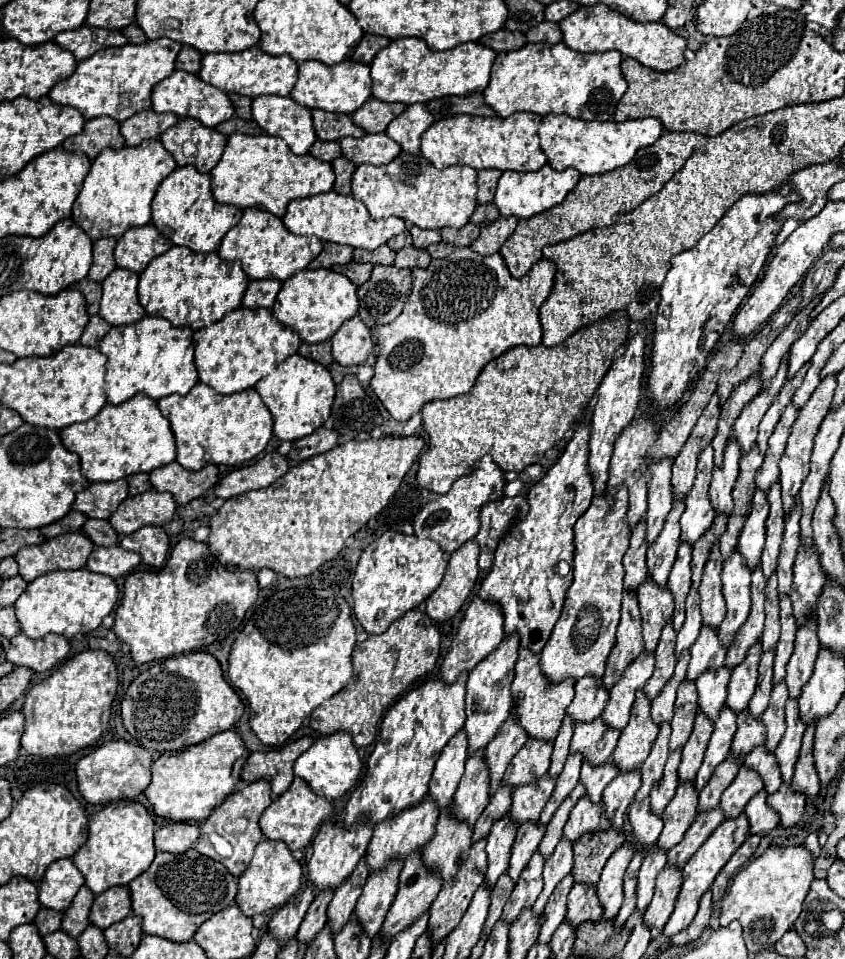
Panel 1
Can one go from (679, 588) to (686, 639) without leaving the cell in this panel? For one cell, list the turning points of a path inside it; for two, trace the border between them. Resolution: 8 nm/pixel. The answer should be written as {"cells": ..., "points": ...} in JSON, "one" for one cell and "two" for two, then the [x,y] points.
{"cells":"two","points":[[677,634],[680,632],[680,629],[682,629],[682,625],[685,621],[685,602],[691,588]]}

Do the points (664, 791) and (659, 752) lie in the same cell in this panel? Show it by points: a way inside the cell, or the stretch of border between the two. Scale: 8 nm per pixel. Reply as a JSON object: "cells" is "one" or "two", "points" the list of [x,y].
{"cells":"two","points":[[649,799],[652,789],[656,787],[656,785],[660,782],[660,779],[662,779],[663,777],[665,764],[667,758],[669,757],[669,752]]}

